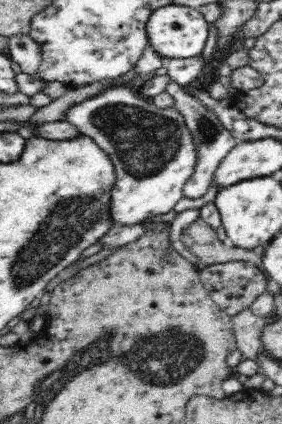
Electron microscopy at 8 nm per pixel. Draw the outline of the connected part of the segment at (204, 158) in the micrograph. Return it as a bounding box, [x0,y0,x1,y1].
[166,82,238,198]

